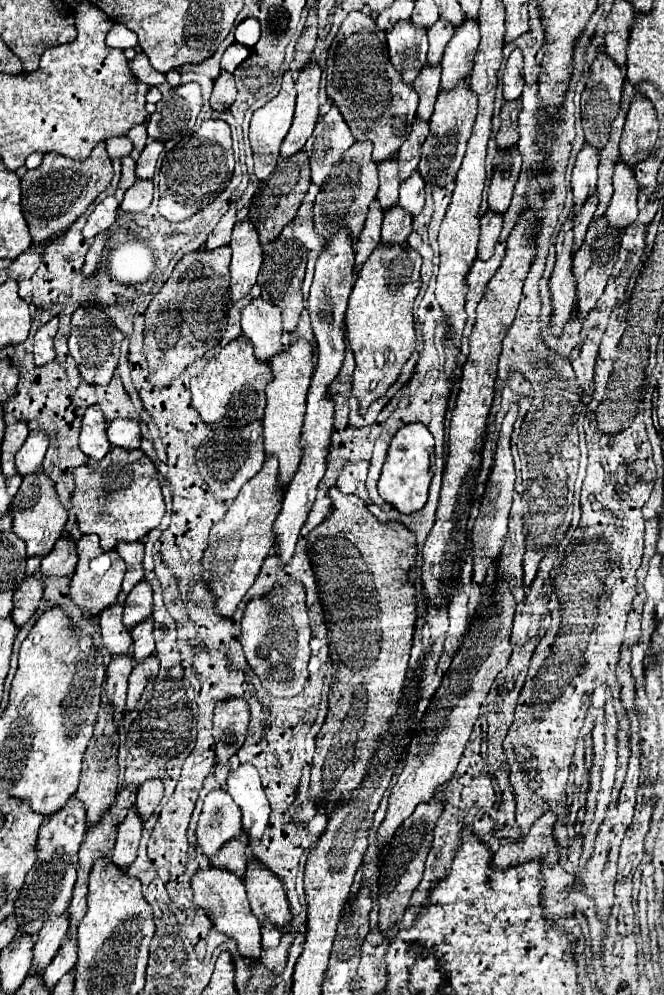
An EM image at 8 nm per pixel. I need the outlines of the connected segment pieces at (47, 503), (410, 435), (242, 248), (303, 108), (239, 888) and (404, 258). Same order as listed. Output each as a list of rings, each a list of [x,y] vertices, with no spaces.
[[[41,470],[23,478],[11,502],[11,514],[13,514],[13,532],[27,544],[27,556],[39,556],[39,558],[47,556],[67,524],[67,510],[59,504],[53,482]]]
[[[417,422],[403,426],[391,440],[391,446],[383,464],[383,472],[379,478],[379,496],[403,514],[417,512],[427,502],[429,484],[435,470],[433,448],[435,448],[435,438],[423,424],[417,424]]]
[[[243,220],[233,228],[229,246],[233,250],[229,292],[231,292],[231,302],[239,302],[255,286],[255,280],[263,262],[259,238],[249,220]]]
[[[309,62],[295,80],[297,108],[289,134],[281,144],[281,158],[289,158],[295,152],[299,152],[315,128],[319,114],[319,102],[317,102],[319,80],[321,80],[321,68],[315,62]]]
[[[209,868],[209,870],[199,870],[193,876],[191,888],[195,894],[195,904],[199,904],[205,910],[205,914],[209,916],[209,920],[213,922],[213,926],[219,932],[227,934],[229,938],[233,938],[237,942],[239,954],[247,956],[251,960],[251,966],[247,972],[255,974],[255,962],[261,956],[261,924],[251,914],[243,880],[231,872],[223,872],[219,868]]]
[[[379,246],[363,264],[357,274],[357,282],[349,296],[345,328],[347,340],[355,354],[355,372],[351,392],[359,402],[363,414],[375,400],[383,398],[385,392],[397,382],[401,368],[415,352],[415,320],[413,302],[421,288],[421,256],[409,246]]]

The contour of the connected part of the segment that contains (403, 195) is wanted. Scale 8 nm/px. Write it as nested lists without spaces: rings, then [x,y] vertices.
[[[413,172],[399,188],[399,206],[409,212],[411,216],[421,214],[423,204],[425,204],[425,192],[423,192],[425,184],[419,176],[419,172]]]

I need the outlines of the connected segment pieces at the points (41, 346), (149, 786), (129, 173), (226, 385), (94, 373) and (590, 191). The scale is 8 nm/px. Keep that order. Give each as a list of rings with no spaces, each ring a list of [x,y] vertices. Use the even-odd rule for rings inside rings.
[[[51,318],[35,334],[33,354],[35,354],[35,364],[37,366],[43,366],[43,364],[47,364],[47,362],[51,362],[55,358],[53,338],[55,338],[55,332],[57,332],[57,324],[59,324],[59,318]]]
[[[147,780],[139,792],[137,792],[137,814],[141,816],[141,820],[149,820],[149,816],[153,814],[153,810],[157,808],[157,804],[163,798],[163,782],[161,780]]]
[[[125,156],[121,162],[123,162],[123,174],[121,174],[119,188],[129,188],[137,180],[137,176],[135,176],[135,160],[131,156]]]
[[[239,336],[229,342],[215,358],[209,360],[205,370],[191,380],[193,408],[199,412],[205,424],[221,424],[239,428],[263,418],[265,408],[265,386],[273,380],[271,368],[267,362],[259,362],[253,356],[253,344]]]
[[[93,306],[87,308],[79,308],[73,314],[71,320],[71,334],[69,334],[69,352],[73,356],[73,360],[77,362],[79,374],[83,378],[83,382],[87,384],[109,384],[117,360],[119,360],[119,346],[121,346],[123,334],[111,326],[111,322]]]
[[[585,144],[585,148],[577,154],[577,162],[573,168],[573,180],[571,180],[575,204],[585,204],[585,200],[595,194],[597,164],[599,164],[599,152]]]

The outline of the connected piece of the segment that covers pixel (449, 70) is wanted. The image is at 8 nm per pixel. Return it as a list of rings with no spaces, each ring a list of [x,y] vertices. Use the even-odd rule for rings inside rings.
[[[465,20],[461,28],[455,30],[453,38],[449,40],[443,60],[441,60],[441,90],[453,90],[453,84],[467,80],[473,70],[473,56],[479,46],[479,28],[477,20]]]

